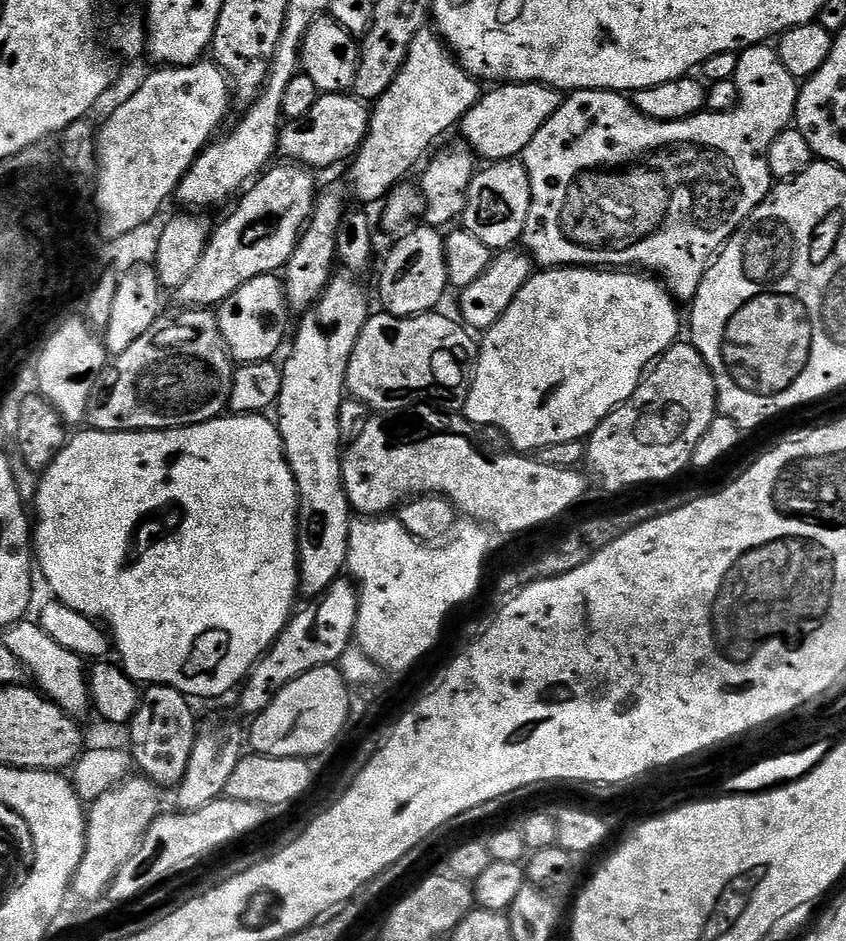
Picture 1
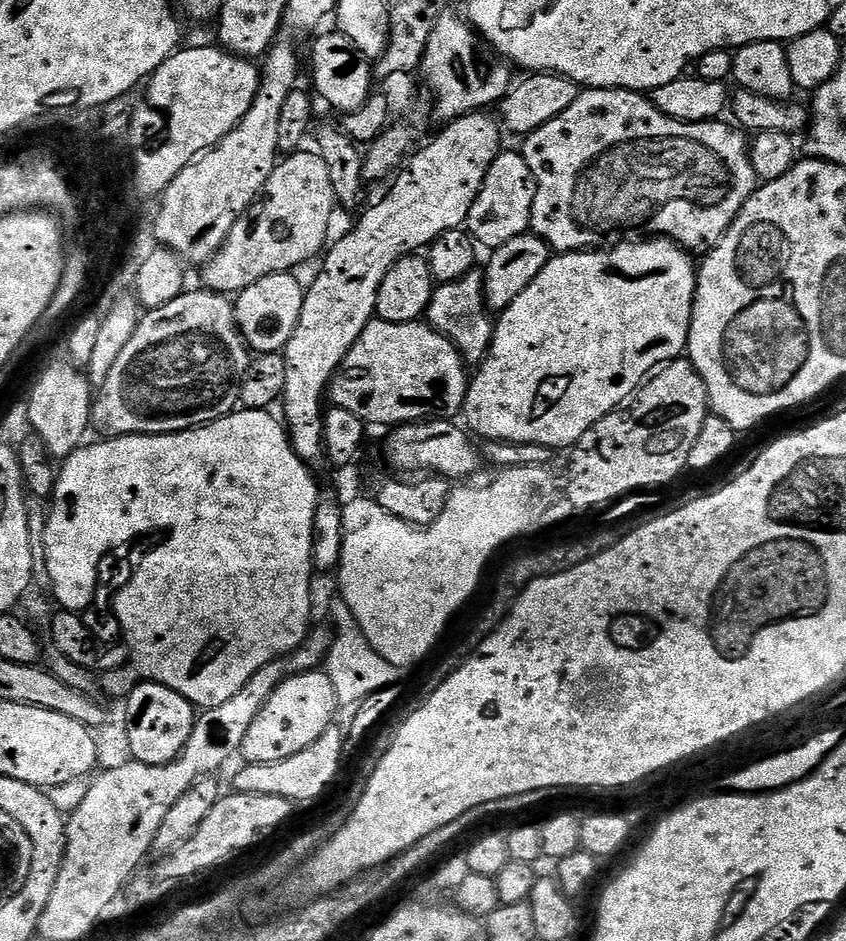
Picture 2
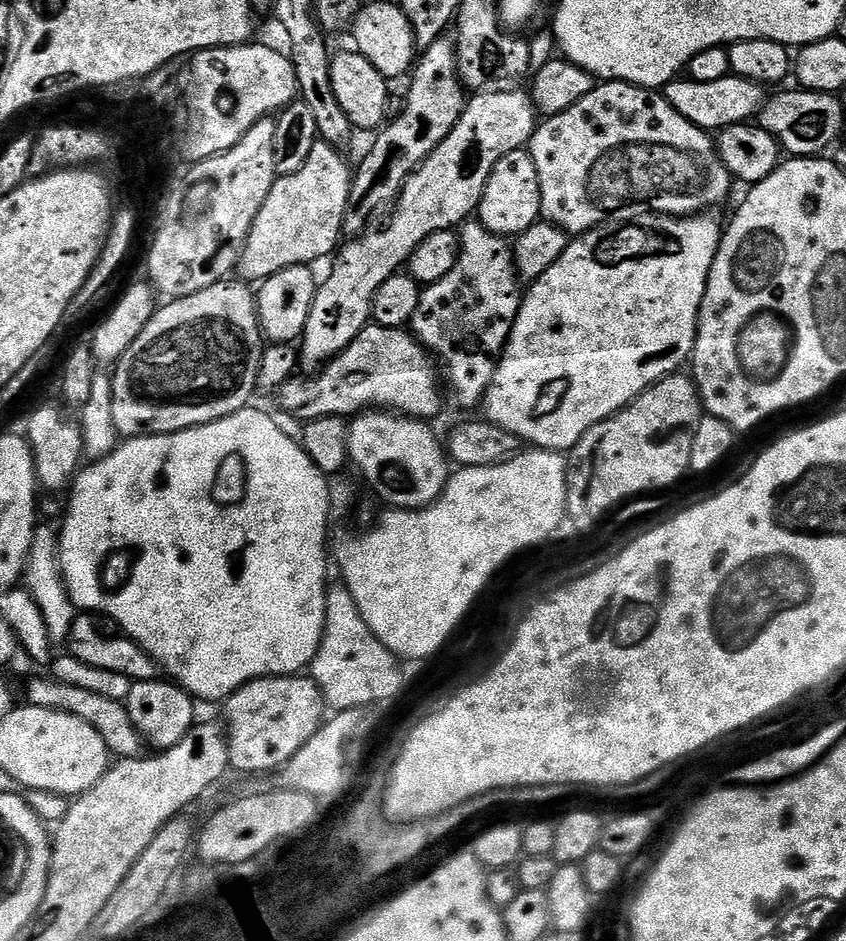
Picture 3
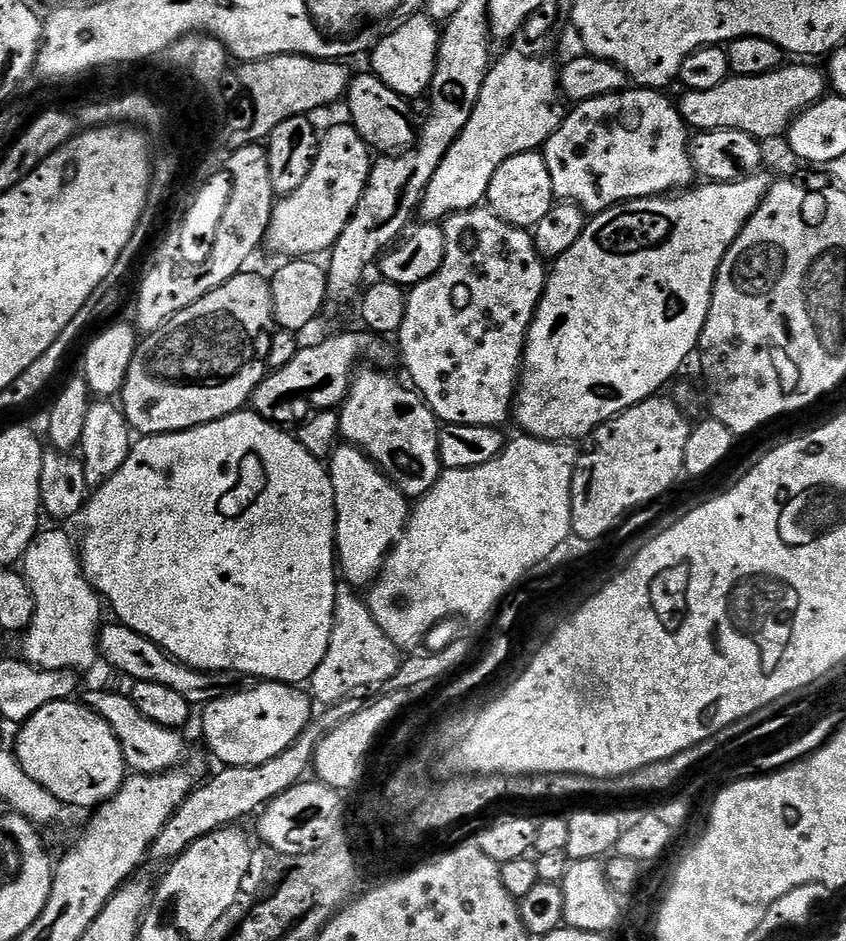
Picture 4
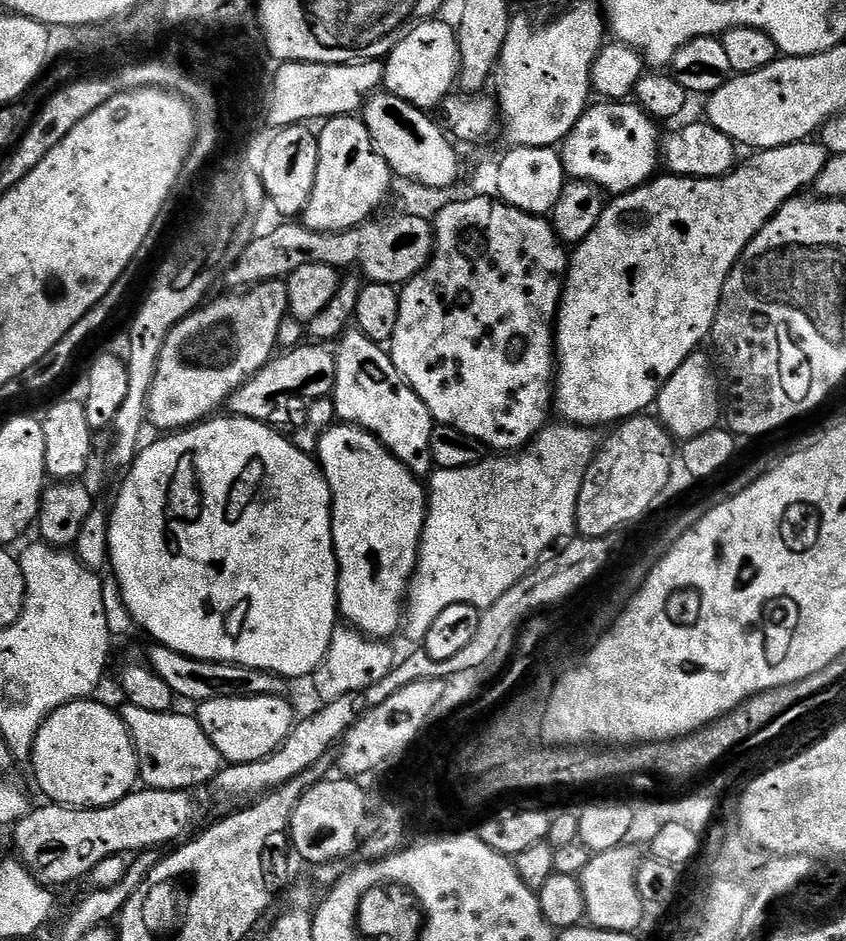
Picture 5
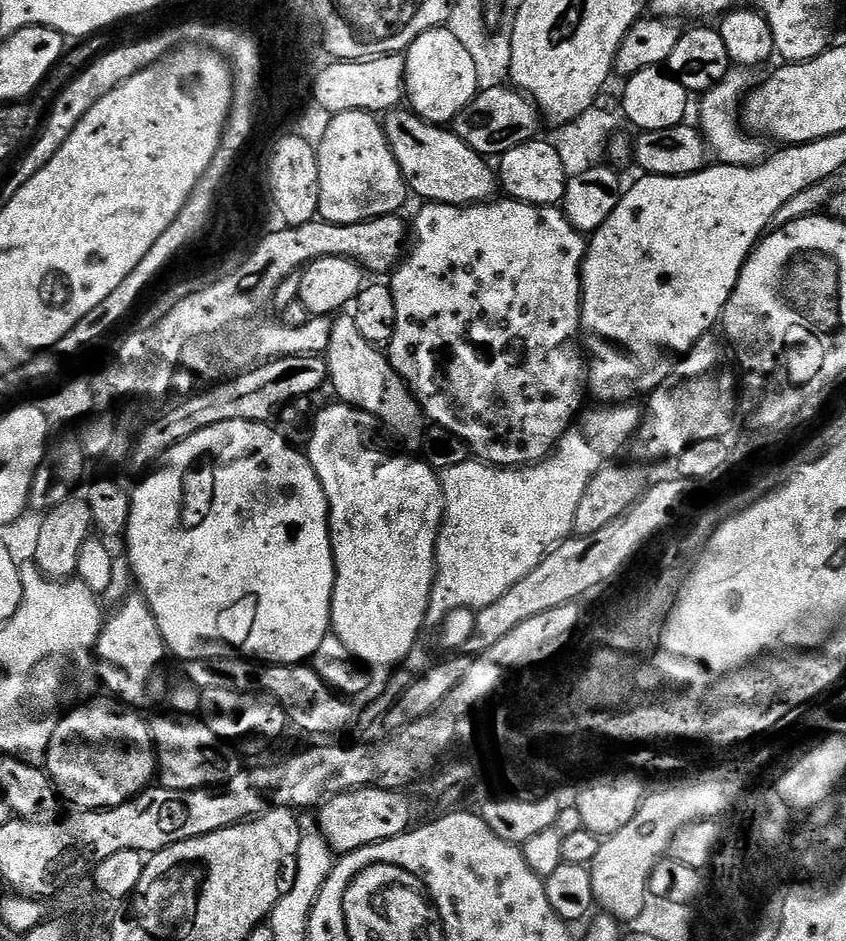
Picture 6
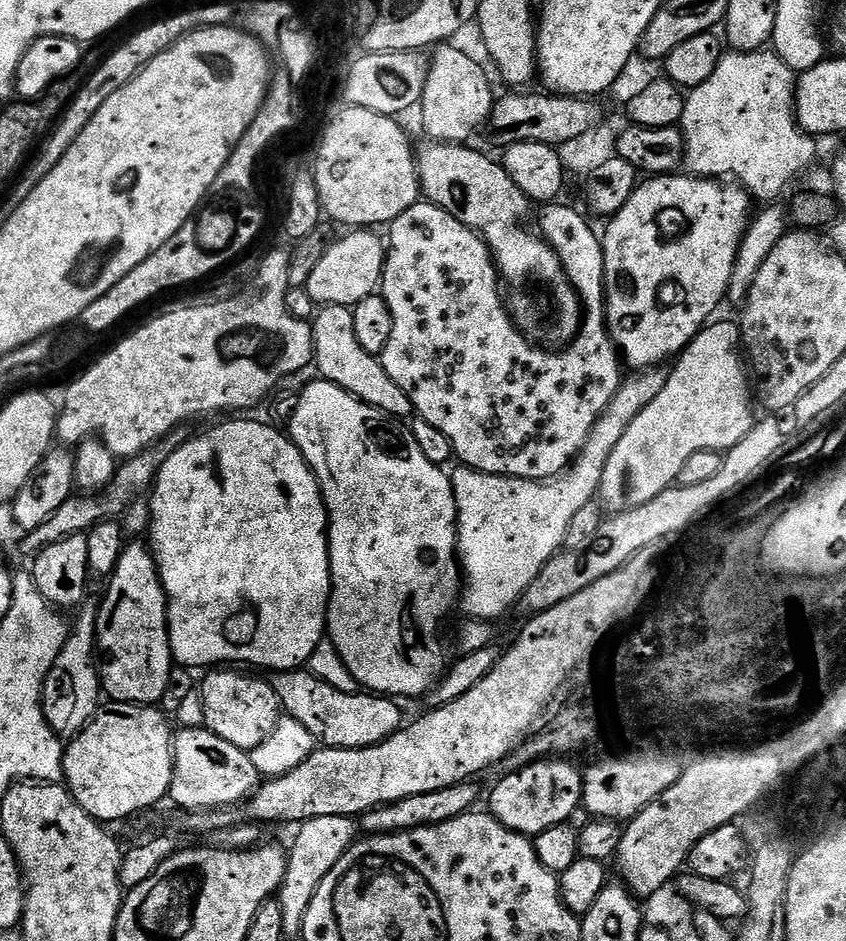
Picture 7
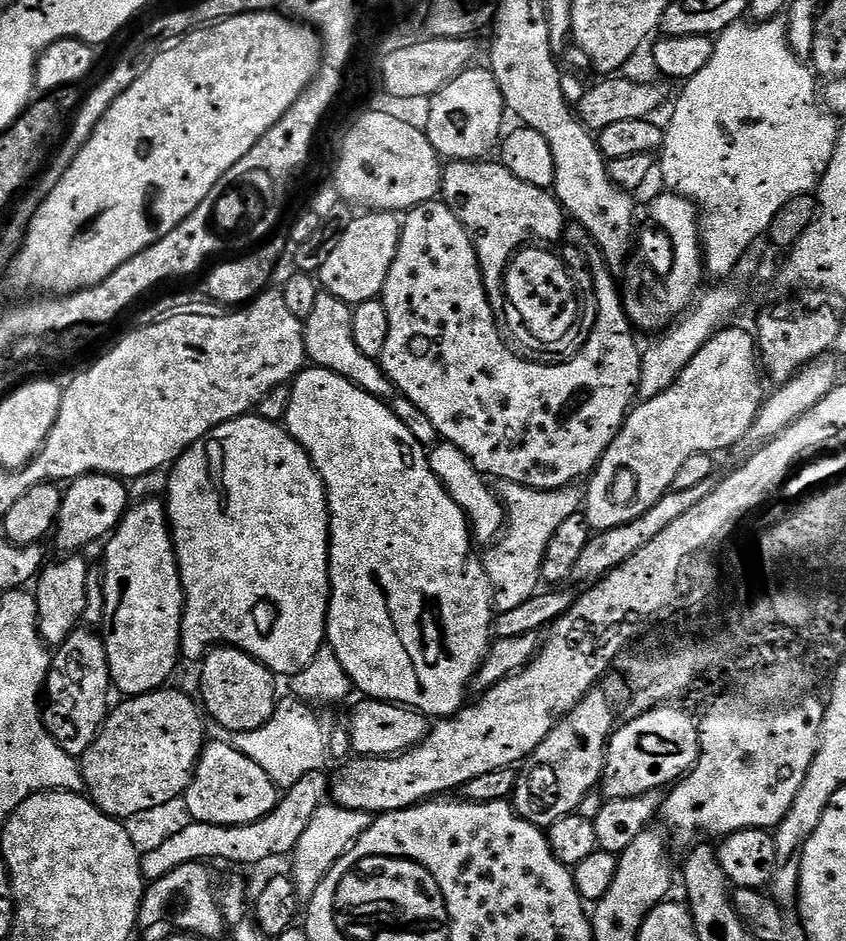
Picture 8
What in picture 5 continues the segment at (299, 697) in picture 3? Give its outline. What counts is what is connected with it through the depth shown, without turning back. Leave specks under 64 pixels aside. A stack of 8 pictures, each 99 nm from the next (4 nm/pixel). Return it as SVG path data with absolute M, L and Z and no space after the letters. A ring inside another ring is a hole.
M243 696L242 698L214 698L199 705L194 715L210 742L228 764L258 762L266 758L290 734L298 722L298 715L284 696Z

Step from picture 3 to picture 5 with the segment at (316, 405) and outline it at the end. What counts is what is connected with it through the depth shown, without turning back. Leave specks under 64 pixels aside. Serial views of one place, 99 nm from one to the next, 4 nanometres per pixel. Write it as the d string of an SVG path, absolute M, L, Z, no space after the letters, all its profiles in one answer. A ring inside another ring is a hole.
M305 342L300 347L285 351L280 355L259 368L229 398L226 408L231 415L241 416L247 420L268 422L273 419L271 416L276 412L276 399L279 396L301 396L304 402L331 396L332 390L336 386L336 354L327 343Z

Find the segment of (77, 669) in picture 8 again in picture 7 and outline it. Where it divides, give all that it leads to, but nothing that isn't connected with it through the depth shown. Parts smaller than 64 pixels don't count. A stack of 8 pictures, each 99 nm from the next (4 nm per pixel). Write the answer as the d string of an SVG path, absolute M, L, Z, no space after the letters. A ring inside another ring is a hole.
M87 597L76 610L69 635L50 674L44 680L41 696L44 716L56 736L62 740L75 737L96 715L102 698L98 645L96 643L97 616L100 603L97 597Z

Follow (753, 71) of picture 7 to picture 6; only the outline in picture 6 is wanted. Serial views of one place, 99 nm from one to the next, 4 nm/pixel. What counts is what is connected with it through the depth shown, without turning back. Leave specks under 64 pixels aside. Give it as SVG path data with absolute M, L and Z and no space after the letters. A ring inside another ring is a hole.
M733 67L713 88L703 93L700 100L700 122L698 128L708 145L711 155L722 164L753 165L765 159L763 139L742 131L742 101L753 87L753 73L747 68Z

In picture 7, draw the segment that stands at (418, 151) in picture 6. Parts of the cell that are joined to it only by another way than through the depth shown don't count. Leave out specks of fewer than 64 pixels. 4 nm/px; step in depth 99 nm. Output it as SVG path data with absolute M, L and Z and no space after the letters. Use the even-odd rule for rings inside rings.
M428 142L428 145L426 145L424 149L419 149L416 158L416 170L420 173L420 190L423 199L427 201L427 203L436 204L442 210L446 210L454 218L458 218L458 222L462 222L465 226L467 226L467 228L472 228L479 234L479 236L482 237L482 239L484 239L485 244L488 245L488 249L492 251L492 259L496 262L496 271L502 281L502 284L510 284L510 282L512 282L514 286L518 286L518 288L520 288L520 286L526 282L526 276L530 276L530 274L538 274L538 276L542 276L544 280L552 280L552 282L554 282L554 290L556 290L556 288L560 288L560 290L556 290L556 294L558 294L558 302L560 302L564 308L562 308L562 322L560 322L560 324L556 324L556 350L563 349L565 346L571 344L580 332L580 325L582 323L582 301L580 299L580 293L566 292L566 282L570 279L569 273L562 266L562 262L558 258L558 254L552 249L552 247L549 246L548 241L540 235L539 231L532 229L531 232L526 225L520 224L528 216L530 201L526 194L522 194L522 190L518 190L518 186L514 186L514 182L510 178L510 174L506 174L503 163L496 161L495 164L490 157L483 156L482 153L475 152L474 149L468 147L472 146L465 146L464 144L446 144L443 142Z

